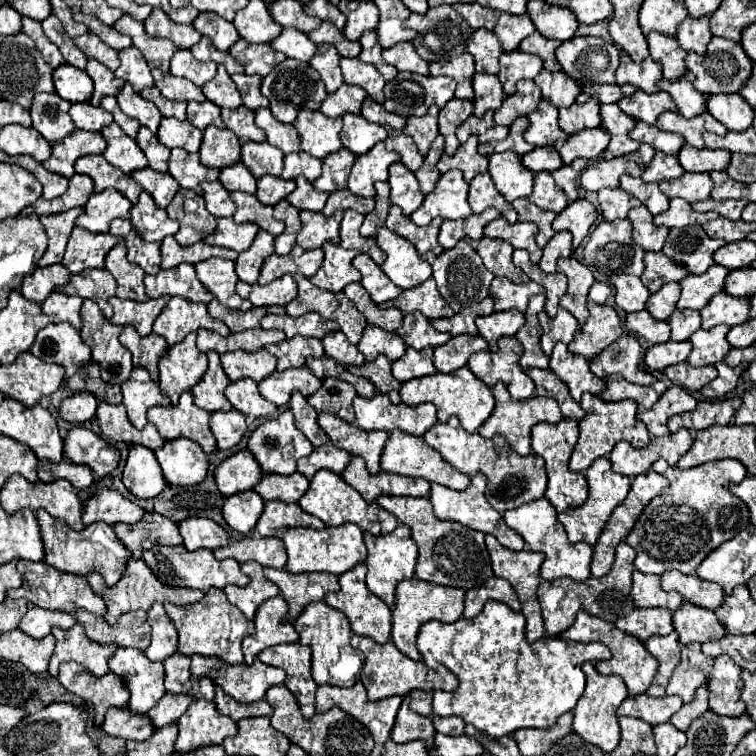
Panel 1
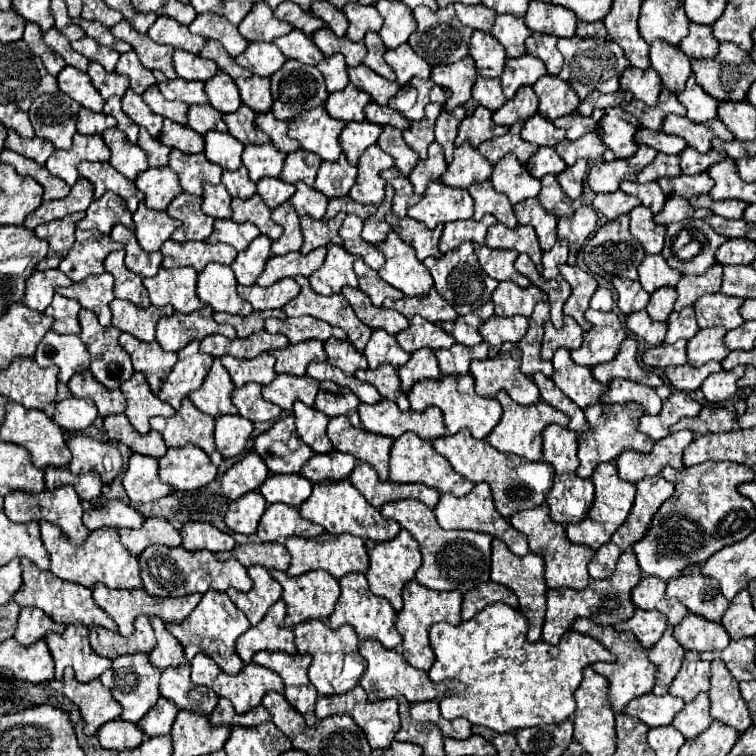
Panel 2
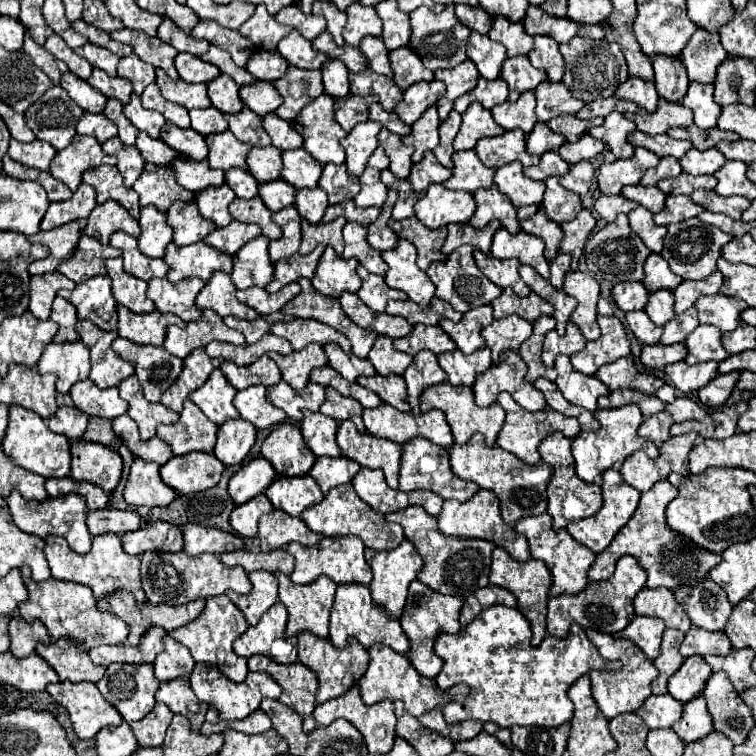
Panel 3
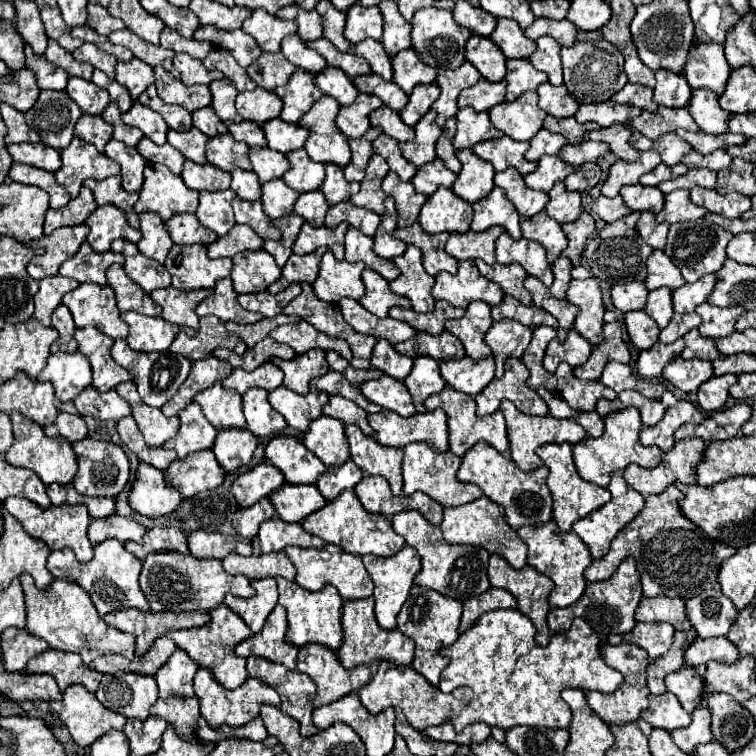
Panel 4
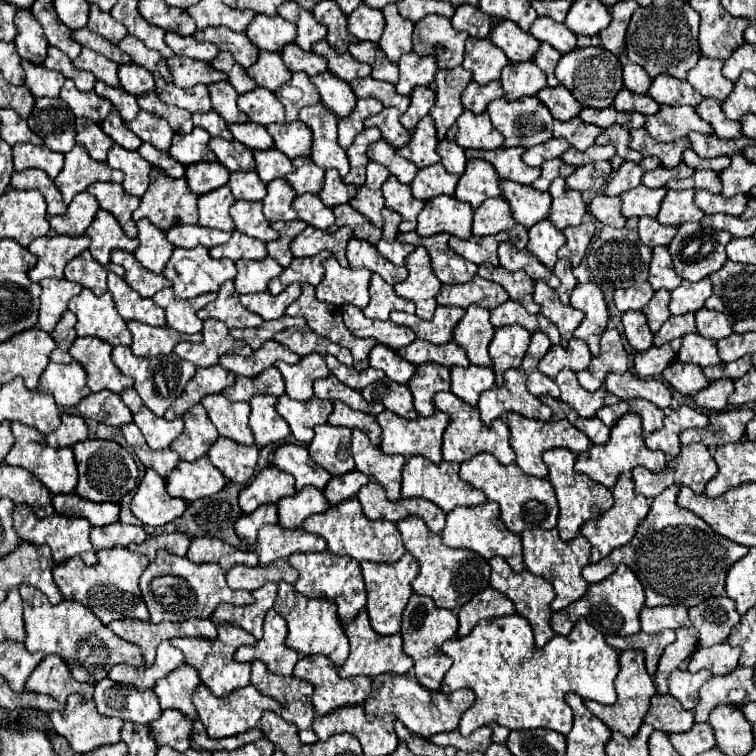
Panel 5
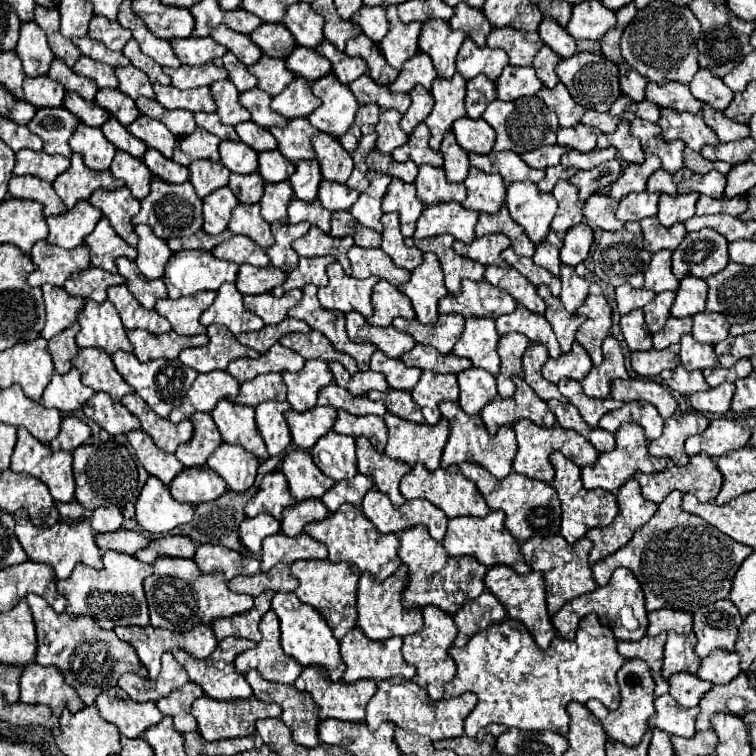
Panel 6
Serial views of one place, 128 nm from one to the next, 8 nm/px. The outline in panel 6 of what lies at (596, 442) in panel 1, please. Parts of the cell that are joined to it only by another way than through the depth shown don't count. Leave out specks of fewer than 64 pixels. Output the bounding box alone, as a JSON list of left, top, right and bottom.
[582,422,668,492]

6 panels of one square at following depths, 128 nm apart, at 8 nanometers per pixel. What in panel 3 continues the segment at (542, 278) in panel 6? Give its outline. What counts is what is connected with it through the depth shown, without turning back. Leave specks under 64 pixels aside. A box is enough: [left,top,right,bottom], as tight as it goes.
[490,228,550,280]

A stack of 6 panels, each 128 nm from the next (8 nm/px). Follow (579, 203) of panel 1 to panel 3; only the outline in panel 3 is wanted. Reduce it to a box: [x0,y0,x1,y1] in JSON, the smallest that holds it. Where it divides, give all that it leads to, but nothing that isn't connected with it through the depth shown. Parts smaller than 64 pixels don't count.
[560,208,596,266]

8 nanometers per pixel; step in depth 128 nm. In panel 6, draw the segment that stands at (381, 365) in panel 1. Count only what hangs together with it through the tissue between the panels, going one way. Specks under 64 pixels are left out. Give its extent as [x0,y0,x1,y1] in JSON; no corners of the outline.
[366,388,424,422]

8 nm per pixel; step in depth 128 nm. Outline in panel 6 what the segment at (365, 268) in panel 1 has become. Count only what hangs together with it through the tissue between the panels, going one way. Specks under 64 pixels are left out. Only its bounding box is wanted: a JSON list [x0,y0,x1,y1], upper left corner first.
[368,280,414,326]

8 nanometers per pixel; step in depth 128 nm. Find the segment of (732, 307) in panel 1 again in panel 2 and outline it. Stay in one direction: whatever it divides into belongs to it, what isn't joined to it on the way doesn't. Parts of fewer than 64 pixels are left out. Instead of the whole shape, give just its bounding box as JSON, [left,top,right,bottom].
[694,294,744,330]

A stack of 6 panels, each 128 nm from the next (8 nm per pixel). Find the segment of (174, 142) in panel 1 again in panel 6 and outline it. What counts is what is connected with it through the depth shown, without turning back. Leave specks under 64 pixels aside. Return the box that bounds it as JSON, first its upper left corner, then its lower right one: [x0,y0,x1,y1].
[172,128,220,166]

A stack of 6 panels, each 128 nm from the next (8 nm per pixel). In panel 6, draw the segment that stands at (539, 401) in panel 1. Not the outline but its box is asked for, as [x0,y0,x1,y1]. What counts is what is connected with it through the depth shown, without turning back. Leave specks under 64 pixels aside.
[512,420,598,482]

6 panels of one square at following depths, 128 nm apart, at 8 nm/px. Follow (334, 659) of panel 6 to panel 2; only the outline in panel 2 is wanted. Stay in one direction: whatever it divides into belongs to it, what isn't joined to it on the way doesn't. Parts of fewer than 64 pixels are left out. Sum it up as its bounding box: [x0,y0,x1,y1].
[270,570,340,628]

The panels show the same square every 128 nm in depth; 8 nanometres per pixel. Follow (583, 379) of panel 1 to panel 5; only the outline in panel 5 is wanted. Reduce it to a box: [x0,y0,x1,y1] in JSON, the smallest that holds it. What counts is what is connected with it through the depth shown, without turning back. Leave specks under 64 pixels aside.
[556,368,620,418]

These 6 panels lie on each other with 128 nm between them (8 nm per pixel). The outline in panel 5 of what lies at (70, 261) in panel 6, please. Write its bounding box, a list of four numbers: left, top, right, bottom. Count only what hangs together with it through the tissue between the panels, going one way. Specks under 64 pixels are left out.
[28,234,88,282]

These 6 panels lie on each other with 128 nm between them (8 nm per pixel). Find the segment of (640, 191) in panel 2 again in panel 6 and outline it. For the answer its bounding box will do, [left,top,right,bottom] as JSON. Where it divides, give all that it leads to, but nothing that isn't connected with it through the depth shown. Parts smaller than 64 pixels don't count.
[616,192,658,222]

